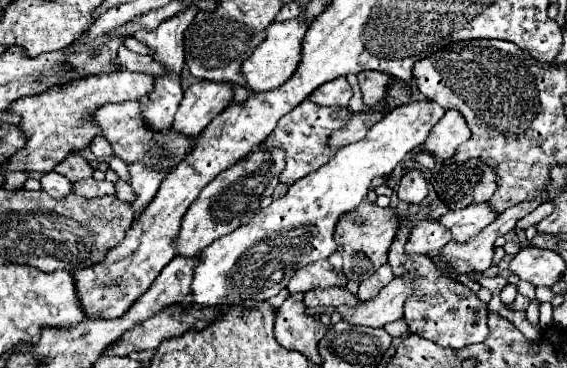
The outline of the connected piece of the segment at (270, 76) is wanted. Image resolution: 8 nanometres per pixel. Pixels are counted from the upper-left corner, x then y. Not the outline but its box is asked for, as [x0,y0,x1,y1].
[243,18,309,92]

